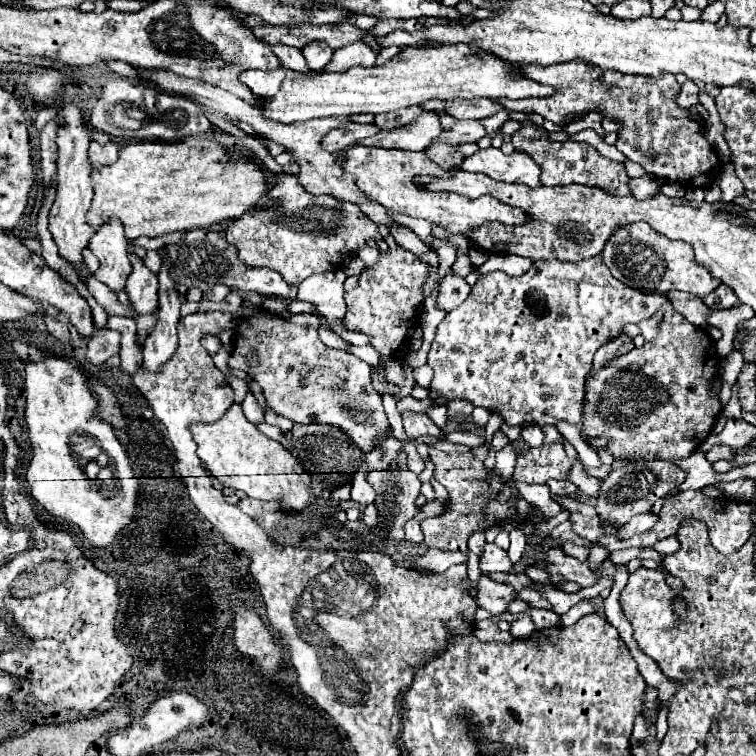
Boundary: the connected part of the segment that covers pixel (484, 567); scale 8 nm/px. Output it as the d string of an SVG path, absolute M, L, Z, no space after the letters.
M487 543L485 545L485 555L479 561L479 567L483 573L491 573L491 571L505 571L505 573L513 573L515 563L509 559L507 551L497 547L495 543Z

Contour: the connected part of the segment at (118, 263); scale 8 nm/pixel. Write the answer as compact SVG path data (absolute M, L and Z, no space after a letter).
M105 221L101 229L89 241L91 253L101 261L101 267L95 271L95 277L109 285L111 291L121 291L131 273L131 263L127 259L127 239L119 221Z

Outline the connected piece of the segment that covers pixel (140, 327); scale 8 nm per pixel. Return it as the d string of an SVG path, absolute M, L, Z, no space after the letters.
M149 313L149 315L137 315L137 345L143 345L143 339L155 329L157 325L157 313Z

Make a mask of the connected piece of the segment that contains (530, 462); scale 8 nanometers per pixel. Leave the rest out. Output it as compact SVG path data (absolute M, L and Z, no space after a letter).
M543 443L539 447L519 449L515 463L515 481L539 481L547 483L549 479L567 479L571 473L571 463L565 455L563 443Z

